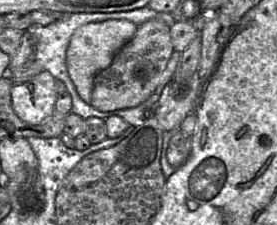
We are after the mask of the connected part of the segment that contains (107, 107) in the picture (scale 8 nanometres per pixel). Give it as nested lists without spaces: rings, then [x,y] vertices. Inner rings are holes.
[[[159,19],[138,25],[134,36],[114,55],[111,64],[96,74],[90,104],[100,111],[113,111],[138,106],[148,99],[174,52],[170,29]]]

